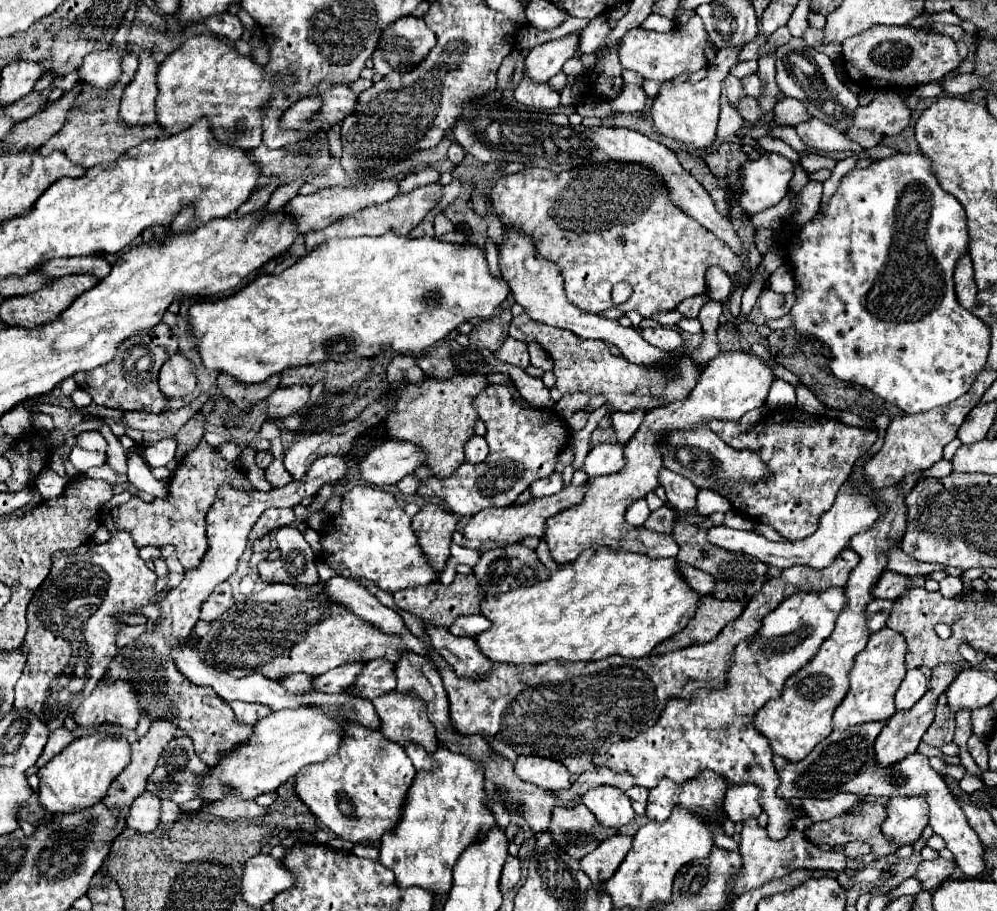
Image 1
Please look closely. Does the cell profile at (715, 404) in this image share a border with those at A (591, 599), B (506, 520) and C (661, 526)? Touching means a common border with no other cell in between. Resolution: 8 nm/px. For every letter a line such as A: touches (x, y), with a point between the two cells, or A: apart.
A: touches (619, 550)
B: touches (562, 510)
C: touches (655, 531)

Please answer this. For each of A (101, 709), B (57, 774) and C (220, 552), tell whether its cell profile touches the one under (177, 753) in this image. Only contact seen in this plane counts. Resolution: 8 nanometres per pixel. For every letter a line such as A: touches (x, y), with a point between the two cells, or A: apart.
A: apart
B: apart
C: touches (195, 752)

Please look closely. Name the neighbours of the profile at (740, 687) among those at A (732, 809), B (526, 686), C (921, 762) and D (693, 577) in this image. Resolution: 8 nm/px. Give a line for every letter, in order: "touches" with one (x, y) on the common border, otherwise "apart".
A: touches (755, 787)
B: touches (728, 674)
C: touches (778, 780)
D: apart

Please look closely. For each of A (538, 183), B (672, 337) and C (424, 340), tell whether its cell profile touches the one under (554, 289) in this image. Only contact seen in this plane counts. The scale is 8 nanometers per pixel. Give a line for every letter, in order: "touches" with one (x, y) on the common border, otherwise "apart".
A: touches (555, 265)
B: touches (652, 344)
C: touches (507, 283)

